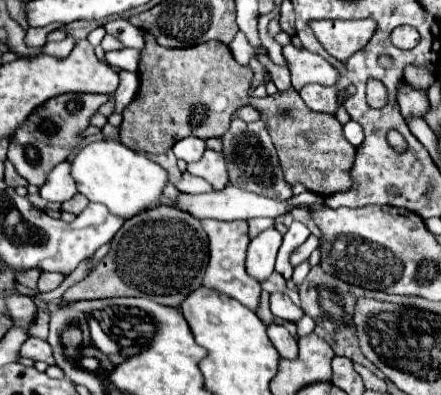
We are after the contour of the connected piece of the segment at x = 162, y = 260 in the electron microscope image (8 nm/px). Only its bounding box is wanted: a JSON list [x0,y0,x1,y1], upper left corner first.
[60,205,208,307]

